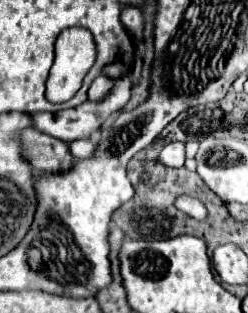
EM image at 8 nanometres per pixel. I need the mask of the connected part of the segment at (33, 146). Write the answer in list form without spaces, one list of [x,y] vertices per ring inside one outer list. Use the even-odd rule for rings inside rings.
[[[25,128],[19,140],[23,146],[23,158],[27,164],[33,166],[33,170],[57,172],[69,168],[69,164],[73,162],[63,140],[43,134],[35,128]]]

